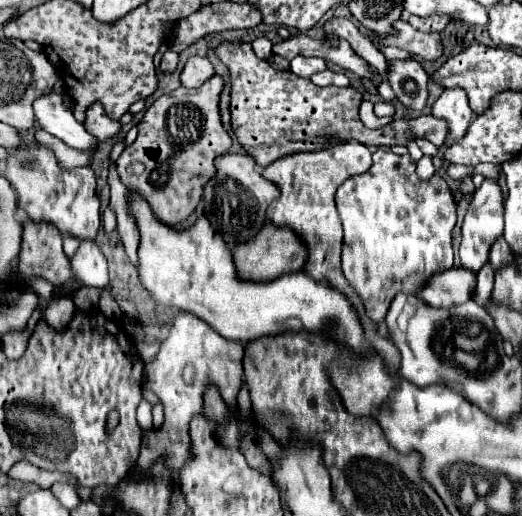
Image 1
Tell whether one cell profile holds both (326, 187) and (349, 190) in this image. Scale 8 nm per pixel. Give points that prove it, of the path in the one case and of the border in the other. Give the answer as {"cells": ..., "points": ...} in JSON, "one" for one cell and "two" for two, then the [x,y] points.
{"cells":"two","points":[[343,270],[343,225],[335,204],[335,194],[338,187],[344,181],[370,170],[370,167],[373,165],[372,149]]}

